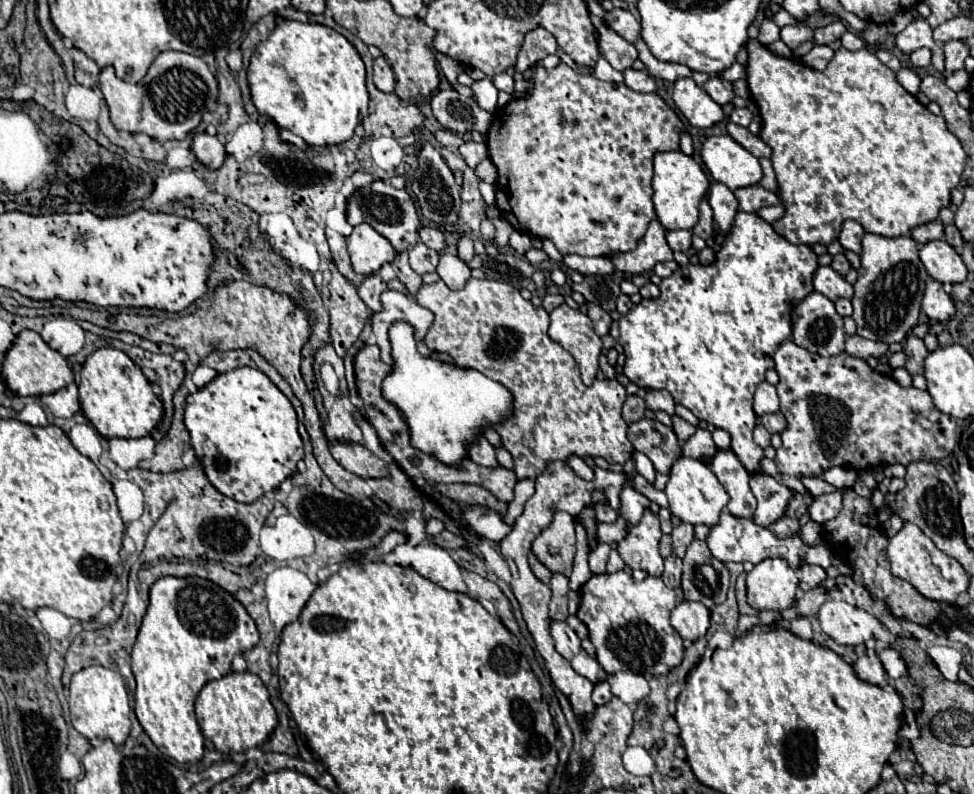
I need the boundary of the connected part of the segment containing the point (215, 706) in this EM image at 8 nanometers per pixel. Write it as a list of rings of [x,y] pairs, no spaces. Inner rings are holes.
[[[229,672],[219,680],[207,682],[195,700],[195,714],[203,736],[211,740],[219,752],[229,756],[261,746],[277,726],[277,714],[269,692],[261,678],[251,672]]]

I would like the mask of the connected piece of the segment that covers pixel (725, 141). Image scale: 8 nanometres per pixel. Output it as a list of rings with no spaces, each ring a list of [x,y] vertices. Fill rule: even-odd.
[[[729,134],[707,138],[701,148],[701,158],[711,178],[729,190],[759,184],[763,176],[759,160]]]

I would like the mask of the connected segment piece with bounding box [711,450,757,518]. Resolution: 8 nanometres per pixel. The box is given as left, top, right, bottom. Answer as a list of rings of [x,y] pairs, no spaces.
[[[719,450],[711,462],[711,470],[729,494],[727,512],[735,518],[747,518],[755,512],[755,496],[749,488],[749,474],[731,450]]]

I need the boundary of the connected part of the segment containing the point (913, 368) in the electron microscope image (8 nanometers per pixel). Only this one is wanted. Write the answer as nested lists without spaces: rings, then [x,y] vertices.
[[[909,334],[907,336],[907,342],[905,342],[905,348],[903,348],[905,356],[907,356],[907,362],[905,362],[905,370],[911,374],[911,376],[917,376],[917,374],[923,374],[923,360],[927,358],[927,348],[923,344],[921,338]]]

